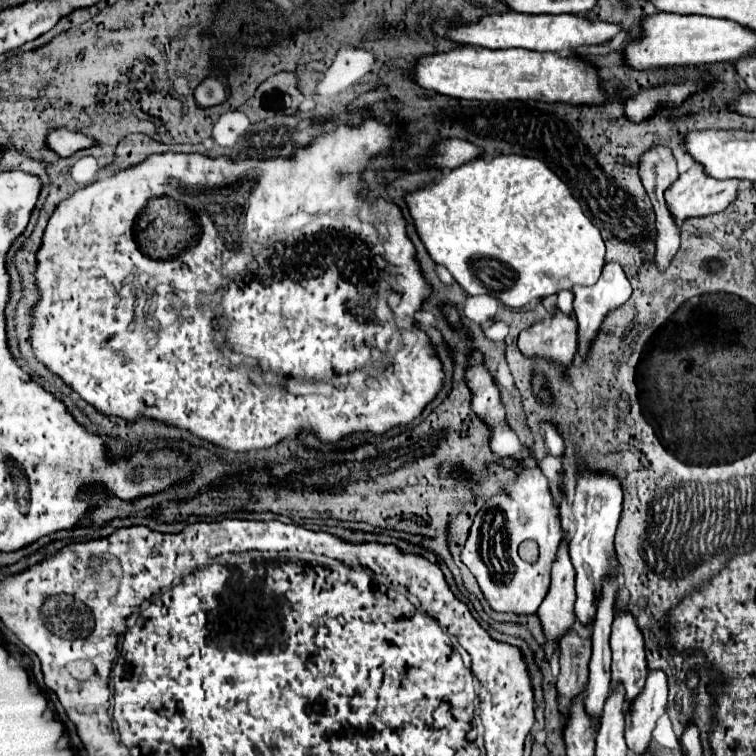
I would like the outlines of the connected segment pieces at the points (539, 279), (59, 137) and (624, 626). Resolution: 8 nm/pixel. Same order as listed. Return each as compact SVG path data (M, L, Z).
M499 154L493 160L473 160L469 164L463 164L455 170L451 170L449 174L441 176L439 180L435 180L433 184L411 192L405 196L407 204L409 204L409 212L413 216L415 228L429 252L429 256L433 258L433 262L445 266L453 278L457 280L457 284L461 286L461 290L469 296L477 296L477 294L489 294L497 300L501 300L505 306L509 308L523 308L531 298L545 298L549 294L557 294L559 290L571 290L573 286L593 286L597 282L597 278L601 276L603 264L605 264L605 242L601 238L601 232L595 228L595 224L583 214L581 204L573 198L571 190L565 186L565 182L561 182L561 178L557 178L557 174L553 174L541 160L537 158L529 158L529 156L521 156L521 154Z
M61 128L61 130L53 130L53 132L47 136L47 146L49 146L51 150L55 150L59 156L71 156L73 152L77 152L77 150L81 150L81 148L93 146L93 140L87 138L85 134L69 132L69 130Z
M617 610L611 628L611 650L613 650L613 680L621 682L631 702L645 684L647 660L643 634L637 626L637 618L629 610Z

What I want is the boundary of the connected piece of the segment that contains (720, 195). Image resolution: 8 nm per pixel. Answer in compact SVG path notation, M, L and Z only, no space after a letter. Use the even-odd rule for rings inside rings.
M695 164L685 174L681 174L677 178L677 182L665 192L665 200L667 200L667 206L669 206L671 214L675 216L675 220L685 220L689 216L707 216L707 214L721 212L731 202L735 202L739 184L741 184L741 180L717 180L717 178L705 174L705 168L701 164Z

